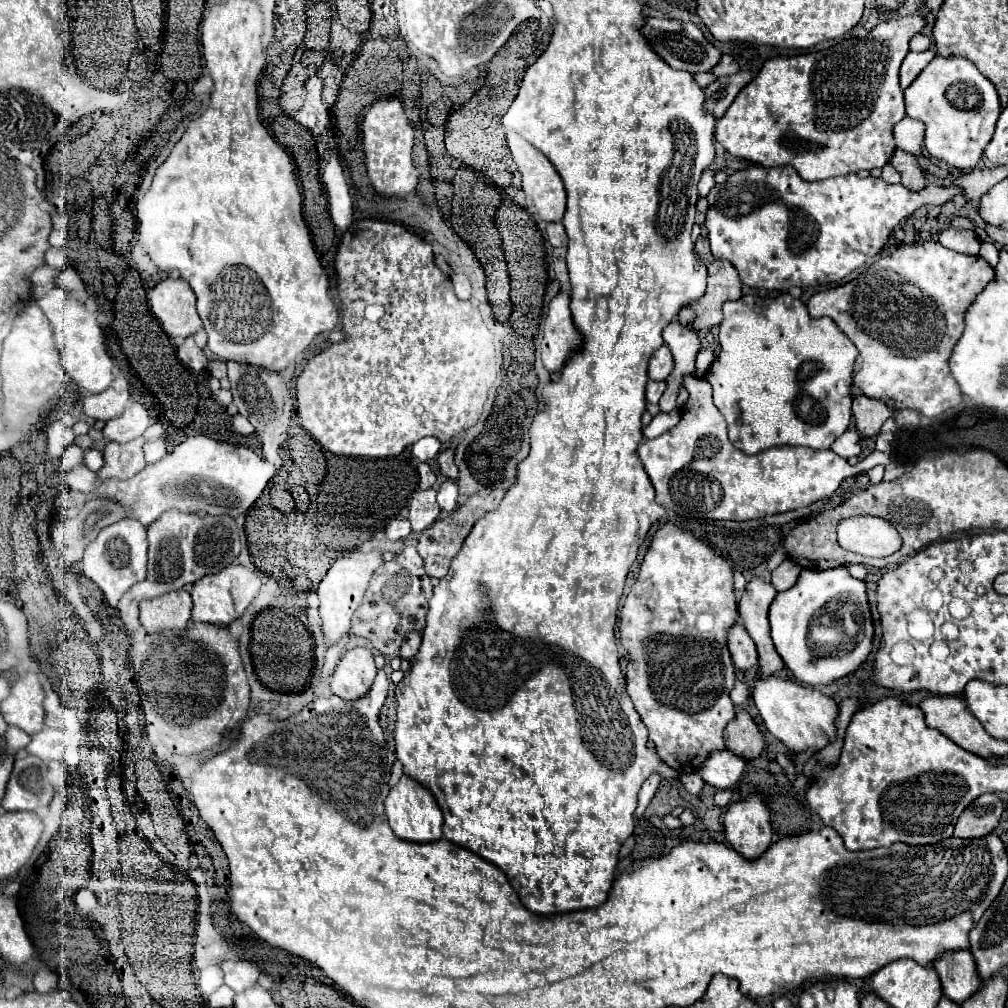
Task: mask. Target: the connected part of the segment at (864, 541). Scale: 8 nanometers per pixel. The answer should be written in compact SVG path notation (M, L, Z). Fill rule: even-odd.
M852 516L838 524L838 544L862 556L890 556L900 550L900 534L882 518Z

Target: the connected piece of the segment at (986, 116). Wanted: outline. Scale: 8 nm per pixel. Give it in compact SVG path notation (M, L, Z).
M936 56L904 90L904 100L906 116L926 124L924 146L930 156L946 160L964 172L978 164L988 140L992 140L992 128L1000 116L1000 100L994 84L970 60Z

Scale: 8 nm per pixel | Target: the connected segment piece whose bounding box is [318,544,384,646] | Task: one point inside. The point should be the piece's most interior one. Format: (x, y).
(341, 592)

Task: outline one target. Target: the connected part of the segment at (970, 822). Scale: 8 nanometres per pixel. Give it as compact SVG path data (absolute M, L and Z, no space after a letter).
M982 794L968 810L962 812L954 836L956 838L980 838L996 830L1004 812L1004 802L998 794Z

